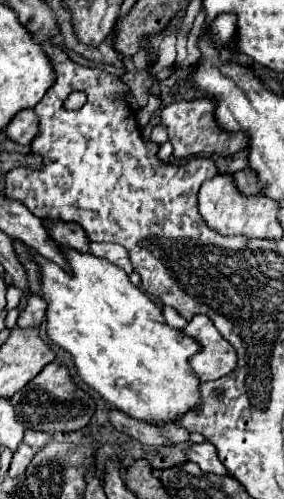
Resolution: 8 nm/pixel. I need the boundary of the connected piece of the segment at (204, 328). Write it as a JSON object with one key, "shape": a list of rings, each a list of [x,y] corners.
{"shape":[[[204,314],[194,316],[186,324],[186,328],[182,328],[182,332],[194,338],[200,346],[200,350],[188,360],[200,382],[218,380],[234,370],[236,366],[234,348],[222,338],[222,334],[208,320],[208,316]]]}

